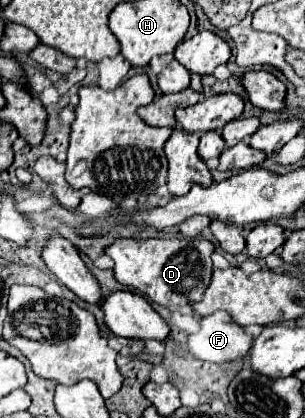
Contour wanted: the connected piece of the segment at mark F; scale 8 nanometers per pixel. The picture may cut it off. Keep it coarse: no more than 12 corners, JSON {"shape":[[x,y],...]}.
{"shape":[[228,313],[200,317],[188,351],[212,363],[240,359],[252,337]]}

